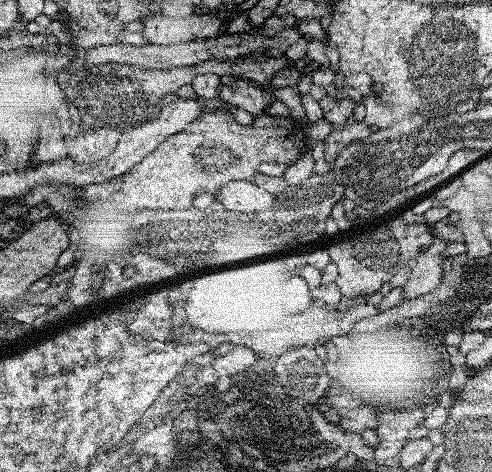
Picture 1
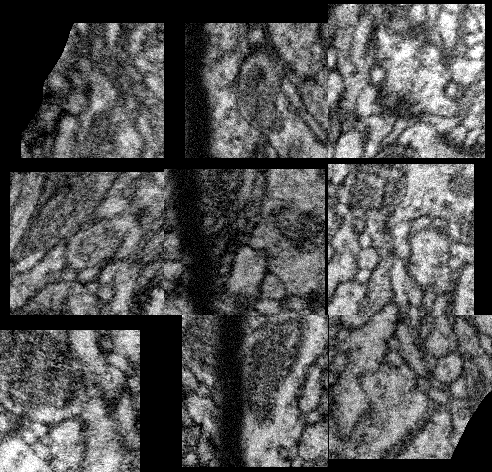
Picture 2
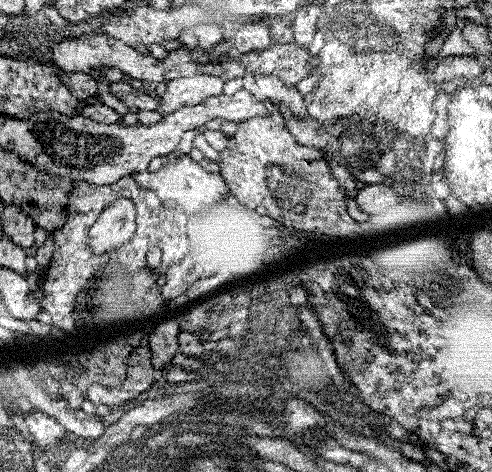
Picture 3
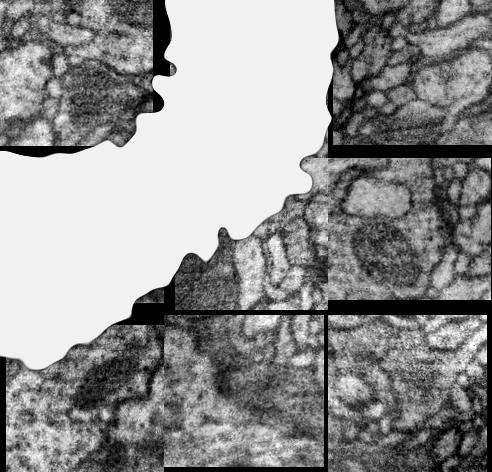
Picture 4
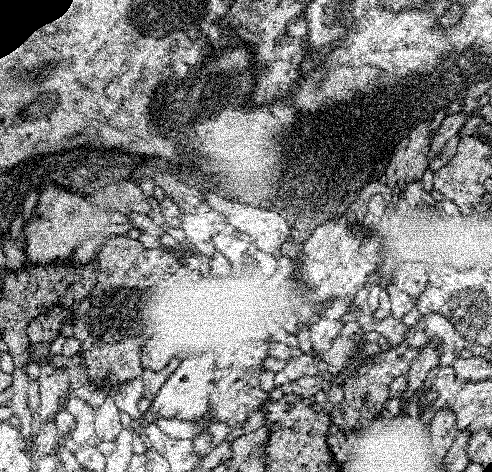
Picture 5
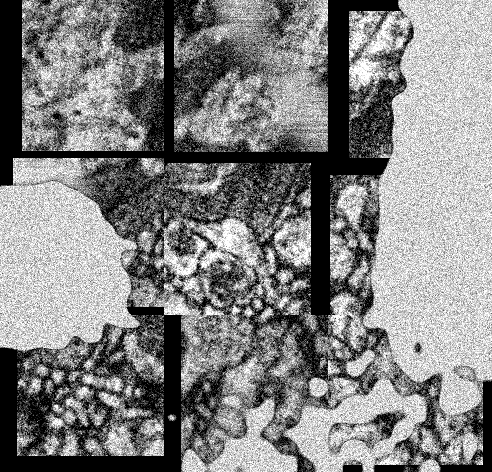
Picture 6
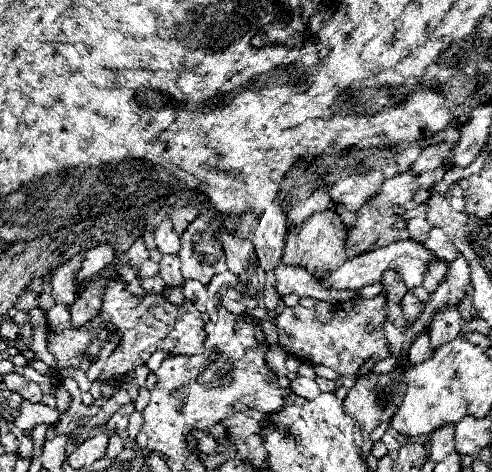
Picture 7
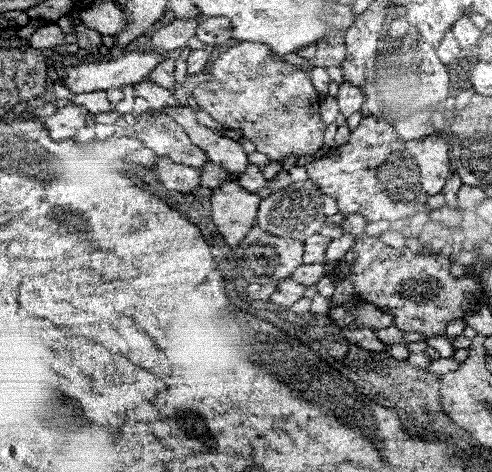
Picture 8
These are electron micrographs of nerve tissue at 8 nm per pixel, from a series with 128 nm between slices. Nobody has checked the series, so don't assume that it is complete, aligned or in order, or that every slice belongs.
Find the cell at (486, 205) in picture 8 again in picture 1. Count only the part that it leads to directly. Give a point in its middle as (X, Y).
(428, 274)

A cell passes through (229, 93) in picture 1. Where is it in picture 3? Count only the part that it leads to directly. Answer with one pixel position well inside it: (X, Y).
(187, 91)

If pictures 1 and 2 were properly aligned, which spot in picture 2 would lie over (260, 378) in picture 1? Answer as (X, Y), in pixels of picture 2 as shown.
(115, 200)

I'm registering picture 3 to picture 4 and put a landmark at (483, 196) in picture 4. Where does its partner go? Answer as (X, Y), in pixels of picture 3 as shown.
(12, 247)

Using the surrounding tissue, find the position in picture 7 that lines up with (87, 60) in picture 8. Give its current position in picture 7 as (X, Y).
(491, 213)

